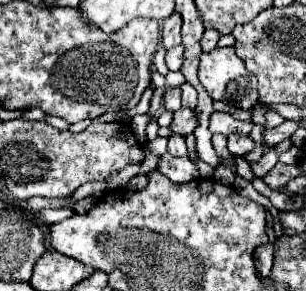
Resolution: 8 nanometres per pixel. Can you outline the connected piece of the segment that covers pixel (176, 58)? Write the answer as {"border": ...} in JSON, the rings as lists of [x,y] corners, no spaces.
{"border":[[[176,45],[166,51],[166,65],[170,71],[180,71],[182,61],[184,61],[184,47],[182,45]]]}

